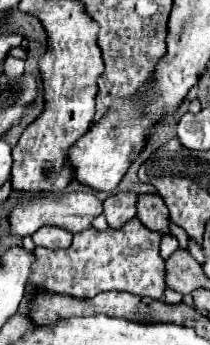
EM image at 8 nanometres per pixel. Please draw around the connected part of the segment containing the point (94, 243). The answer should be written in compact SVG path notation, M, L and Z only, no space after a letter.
M138 218L128 220L122 228L108 228L104 232L88 228L74 234L70 248L36 248L36 266L26 288L26 298L18 312L30 314L30 302L36 294L62 294L74 298L94 298L98 292L118 290L148 298L162 298L164 294L164 260L160 256L163 234L151 231Z

